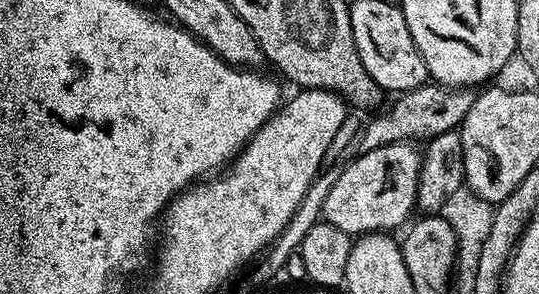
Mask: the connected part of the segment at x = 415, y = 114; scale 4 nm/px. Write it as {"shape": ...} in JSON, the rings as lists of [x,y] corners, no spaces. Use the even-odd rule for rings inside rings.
{"shape":[[[425,84],[413,90],[405,90],[393,98],[396,99],[388,107],[385,105],[383,109],[376,112],[381,114],[373,113],[371,115],[373,118],[361,128],[354,148],[356,154],[365,154],[386,144],[412,142],[417,140],[416,138],[427,140],[434,136],[442,136],[442,132],[459,130],[462,120],[466,120],[466,112],[470,112],[474,104],[476,94],[468,88]]]}

